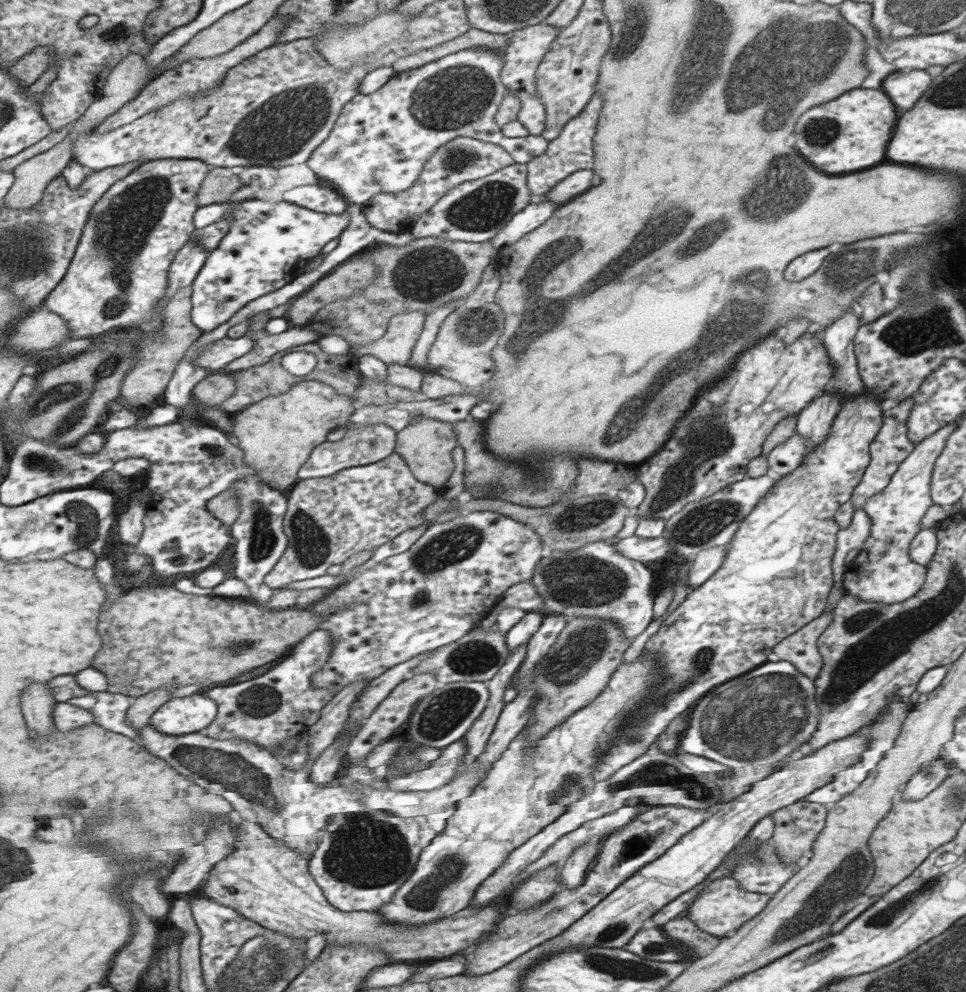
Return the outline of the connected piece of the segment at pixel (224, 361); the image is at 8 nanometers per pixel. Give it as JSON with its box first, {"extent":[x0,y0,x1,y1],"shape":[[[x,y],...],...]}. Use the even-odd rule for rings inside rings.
{"extent":[187,336,255,374],"shape":[[[243,336],[243,338],[223,338],[223,340],[215,340],[203,346],[197,346],[197,354],[187,358],[191,360],[193,366],[203,368],[203,370],[211,370],[211,374],[215,372],[223,372],[229,364],[233,364],[237,358],[243,358],[245,354],[249,354],[253,350],[255,342],[251,336]]]}

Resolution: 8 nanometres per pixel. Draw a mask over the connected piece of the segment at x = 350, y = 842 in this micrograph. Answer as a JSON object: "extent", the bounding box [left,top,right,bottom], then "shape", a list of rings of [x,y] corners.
{"extent":[311,812,437,912],"shape":[[[363,812],[363,814],[341,814],[333,818],[331,826],[325,830],[321,848],[311,858],[311,874],[315,882],[325,890],[325,898],[331,906],[341,912],[379,912],[385,904],[393,902],[393,896],[401,890],[405,880],[417,870],[417,860],[421,852],[431,844],[437,834],[429,828],[423,816],[399,818],[393,812]]]}

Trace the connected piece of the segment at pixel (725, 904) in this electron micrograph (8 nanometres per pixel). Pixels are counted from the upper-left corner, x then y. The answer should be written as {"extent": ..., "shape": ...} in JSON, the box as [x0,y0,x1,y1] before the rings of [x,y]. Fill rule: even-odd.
{"extent":[685,878,769,940],"shape":[[[723,878],[723,880],[711,882],[709,886],[705,886],[705,890],[699,892],[695,902],[687,908],[685,918],[691,920],[693,924],[697,924],[697,928],[701,928],[701,932],[715,936],[717,940],[723,940],[723,938],[735,936],[741,926],[745,926],[747,922],[761,916],[765,912],[767,904],[769,904],[769,898],[765,894],[747,892],[735,880]]]}

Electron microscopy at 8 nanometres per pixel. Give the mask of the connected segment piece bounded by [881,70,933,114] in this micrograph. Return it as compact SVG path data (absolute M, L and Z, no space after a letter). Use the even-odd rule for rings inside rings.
M895 70L883 80L881 90L893 96L893 104L897 104L897 112L903 114L903 110L913 106L915 100L919 100L919 96L931 86L929 82L933 82L933 78L925 74L925 70L913 70L913 72Z

